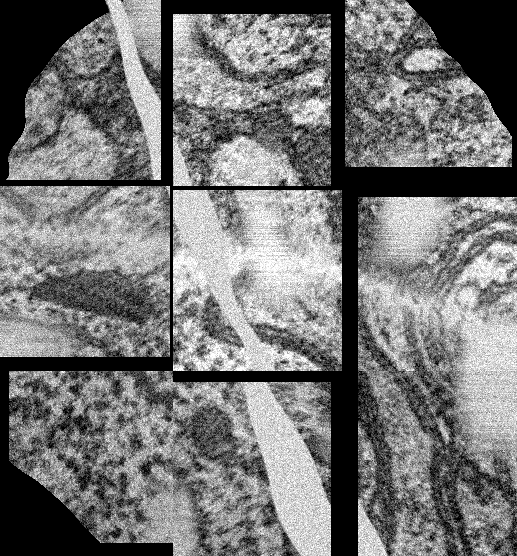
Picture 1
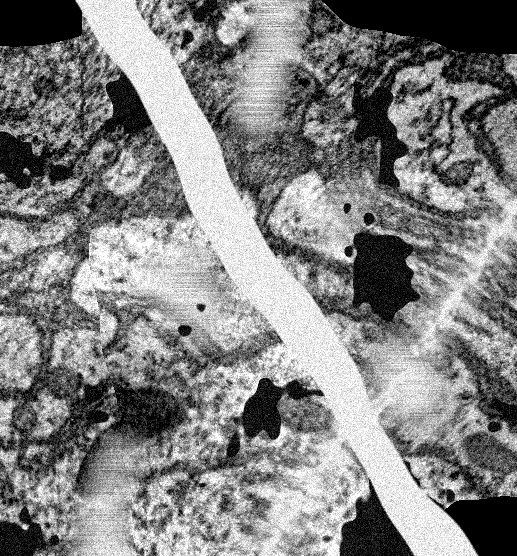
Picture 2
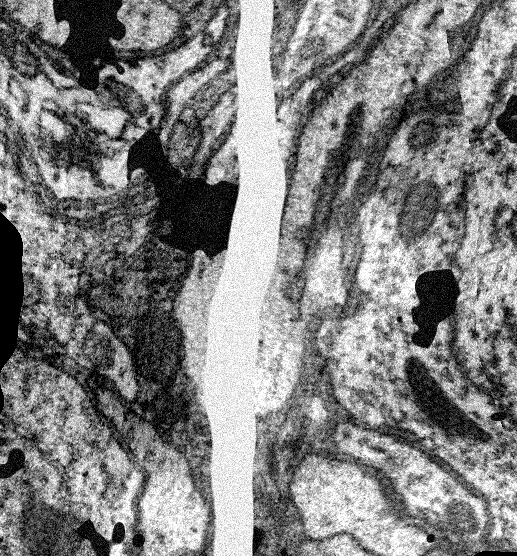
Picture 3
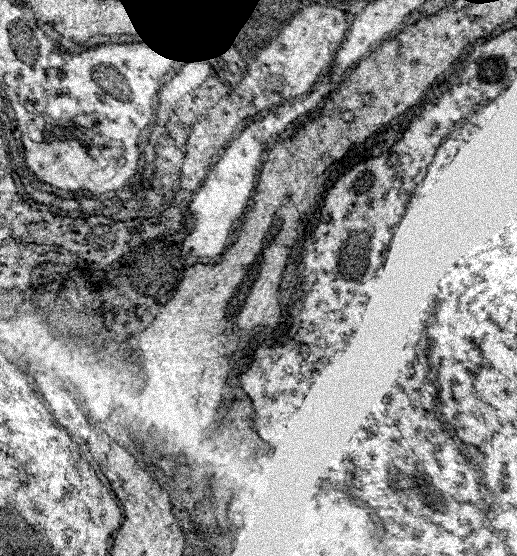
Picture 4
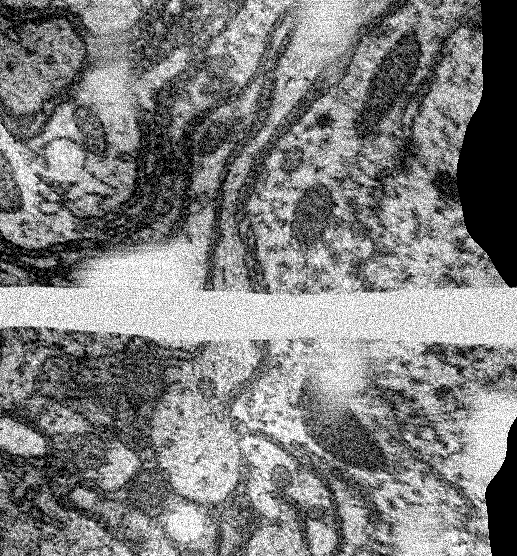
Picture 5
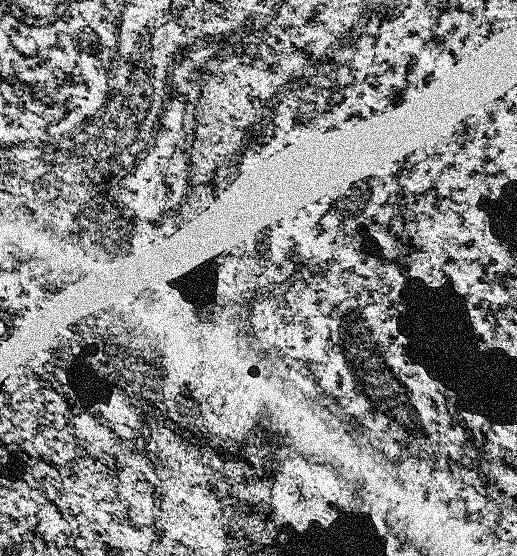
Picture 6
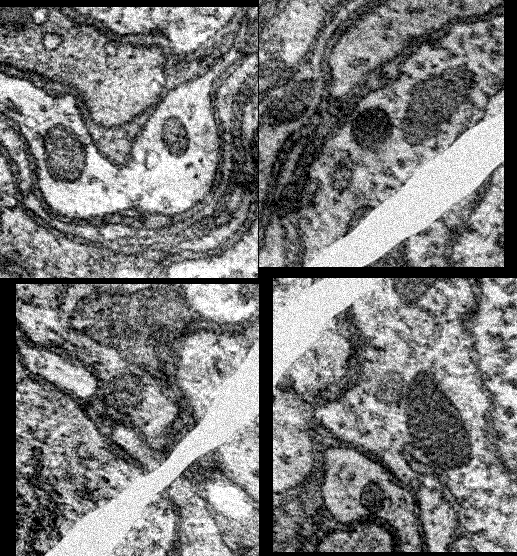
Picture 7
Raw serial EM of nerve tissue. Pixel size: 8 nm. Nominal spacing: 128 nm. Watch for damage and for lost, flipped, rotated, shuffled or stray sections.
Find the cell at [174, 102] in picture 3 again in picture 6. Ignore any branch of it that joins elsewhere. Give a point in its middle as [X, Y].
[135, 16]

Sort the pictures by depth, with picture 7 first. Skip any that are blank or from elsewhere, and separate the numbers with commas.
7, 5, 2, 1, 6, 3, 4

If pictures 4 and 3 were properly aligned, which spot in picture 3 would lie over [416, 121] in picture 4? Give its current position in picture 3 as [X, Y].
[480, 35]

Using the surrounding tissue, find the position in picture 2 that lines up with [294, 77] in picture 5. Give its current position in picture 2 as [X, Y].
[508, 356]

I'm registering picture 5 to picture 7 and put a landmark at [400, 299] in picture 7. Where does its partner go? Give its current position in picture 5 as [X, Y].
[295, 259]

